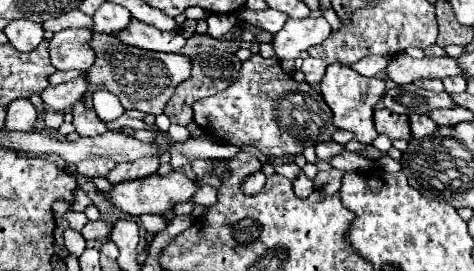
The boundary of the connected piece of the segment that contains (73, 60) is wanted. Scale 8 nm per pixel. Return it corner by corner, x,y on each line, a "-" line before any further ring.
64,29
54,33
50,39
50,61
56,69
76,69
80,73
88,71
96,59
90,47
92,29

